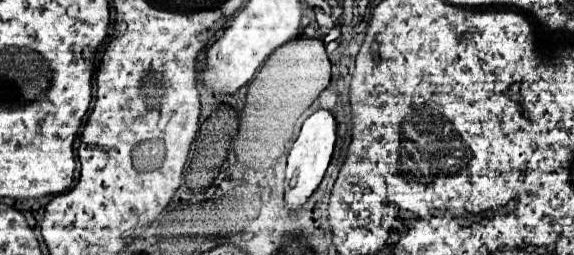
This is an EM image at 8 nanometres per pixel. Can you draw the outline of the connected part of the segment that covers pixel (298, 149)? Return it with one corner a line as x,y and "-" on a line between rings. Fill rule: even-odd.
329,109
313,111
305,119
305,123
303,123
303,127
299,131
299,137
293,143
289,159
287,159
285,201
287,201
287,207
291,211
297,211
309,199
309,195
317,189
317,183
321,183
321,179
325,175
325,169
327,169
327,165
331,161
335,141
337,141
337,121
335,121
335,115

